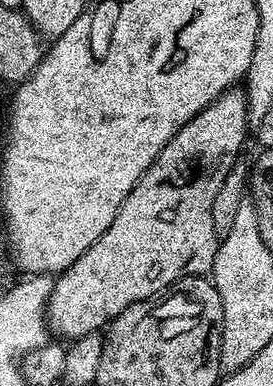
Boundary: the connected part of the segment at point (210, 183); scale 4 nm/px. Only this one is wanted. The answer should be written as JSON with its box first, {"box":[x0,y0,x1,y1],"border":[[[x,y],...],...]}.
{"box":[47,89,249,341],"border":[[[232,89],[217,97],[197,117],[193,117],[157,153],[153,165],[133,185],[129,197],[117,209],[113,225],[73,261],[65,270],[58,272],[51,296],[47,302],[47,325],[52,332],[74,341],[102,332],[129,305],[151,301],[160,293],[174,288],[181,279],[203,277],[210,272],[217,257],[220,236],[213,229],[213,197],[221,189],[221,181],[240,158],[239,150],[249,139],[247,96],[242,90]]]}

